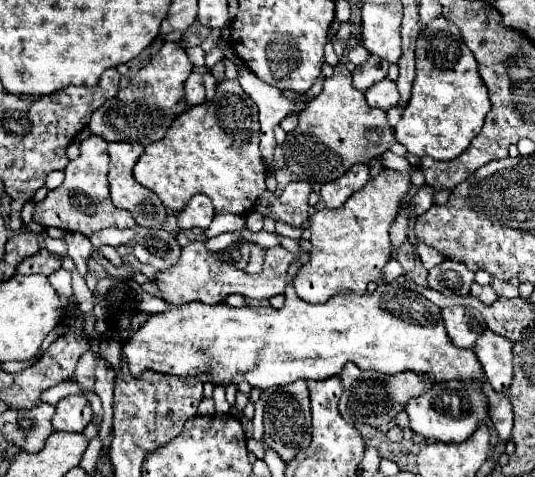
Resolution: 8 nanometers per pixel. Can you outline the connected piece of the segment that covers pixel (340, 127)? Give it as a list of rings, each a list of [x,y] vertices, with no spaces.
[[[343,63],[335,67],[333,77],[325,79],[323,93],[307,103],[307,109],[299,115],[299,127],[289,133],[283,143],[287,171],[313,185],[329,183],[339,175],[345,175],[349,167],[369,163],[389,149],[403,157],[407,155],[405,147],[399,147],[385,111],[367,107],[365,95],[355,91],[351,85],[351,71]]]

